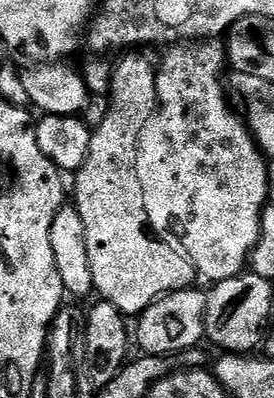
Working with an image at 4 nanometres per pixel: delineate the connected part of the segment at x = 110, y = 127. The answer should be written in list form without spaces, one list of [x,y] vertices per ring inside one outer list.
[[[143,53],[121,58],[109,78],[107,114],[103,123],[94,126],[89,155],[75,181],[73,204],[86,227],[94,292],[131,319],[144,313],[152,301],[192,288],[197,281],[195,265],[182,248],[153,235],[147,223],[137,155],[139,139],[156,112],[157,70],[152,58]]]

